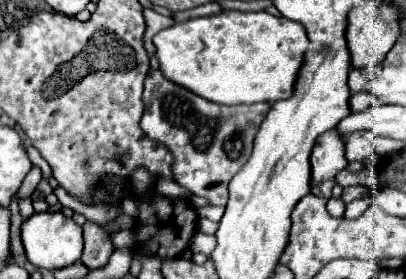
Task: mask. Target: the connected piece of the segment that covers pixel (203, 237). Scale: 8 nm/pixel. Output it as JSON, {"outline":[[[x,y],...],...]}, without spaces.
{"outline":[[[200,231],[194,235],[190,245],[192,252],[204,253],[204,255],[210,255],[214,247],[216,247],[216,237],[200,233]]]}

